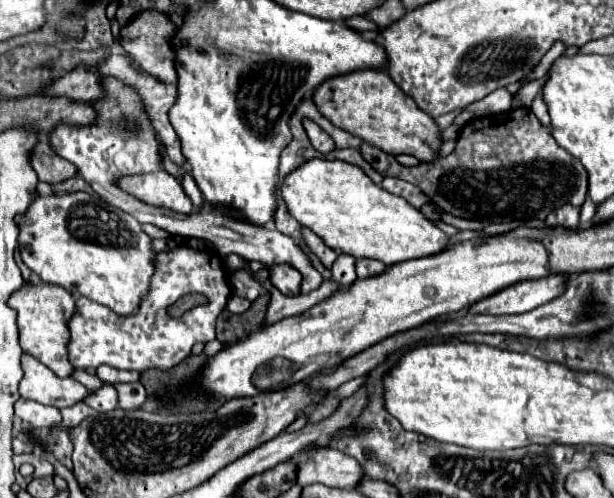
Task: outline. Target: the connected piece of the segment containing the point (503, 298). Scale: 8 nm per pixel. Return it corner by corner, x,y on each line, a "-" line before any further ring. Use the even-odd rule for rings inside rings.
543,277
541,281
521,281
521,285
511,285
495,297
487,297
469,307
473,315
507,315
507,313
527,313
557,295
561,295
565,277

